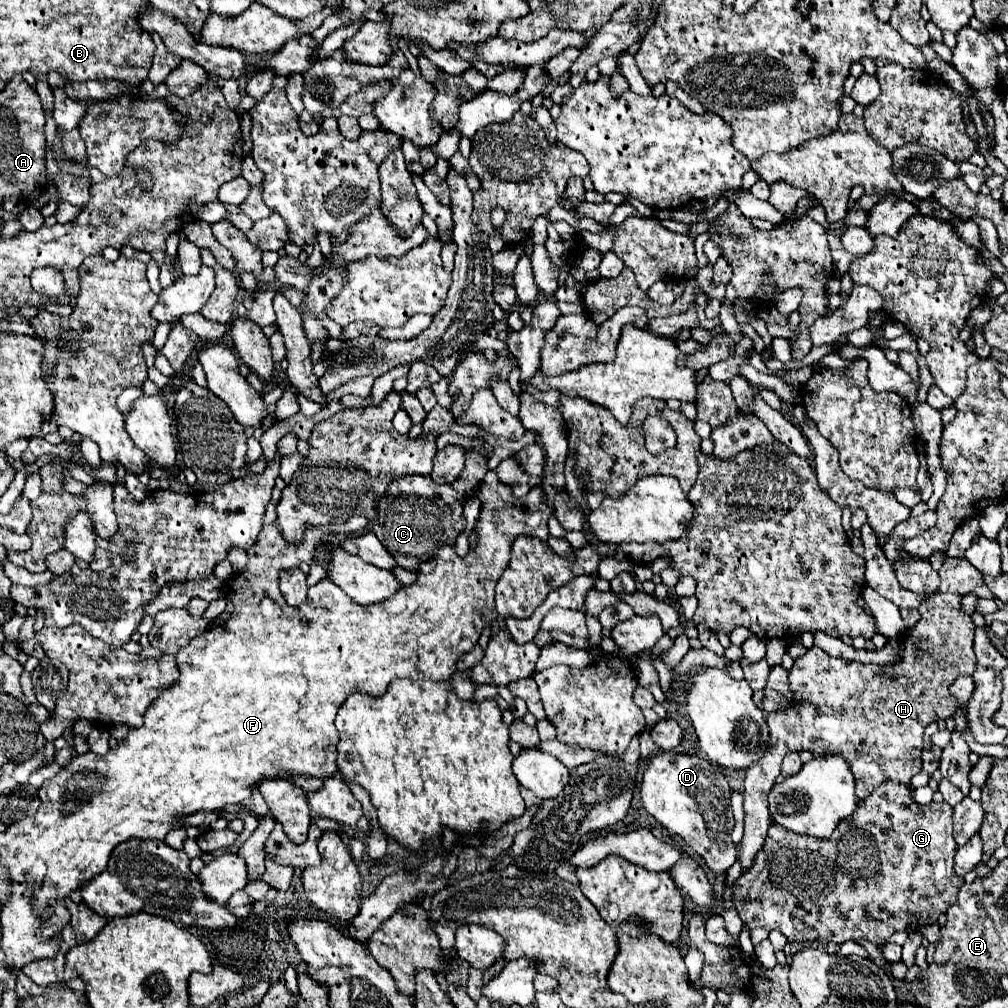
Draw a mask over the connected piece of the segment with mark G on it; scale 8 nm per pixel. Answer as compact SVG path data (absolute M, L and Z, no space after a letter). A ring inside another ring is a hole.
M884 781L884 785L876 787L872 791L872 795L868 799L864 799L856 813L848 819L842 821L830 839L816 839L816 837L804 837L798 833L792 833L788 829L784 829L782 825L778 825L776 821L772 821L764 847L762 851L756 855L752 869L748 869L746 873L742 873L734 883L732 883L732 903L740 915L740 919L748 925L748 927L764 927L768 931L776 929L780 933L784 933L788 937L788 941L832 941L832 943L842 943L842 941L860 941L866 939L874 945L884 945L884 941L890 939L890 935L894 935L896 931L902 929L922 929L926 923L936 923L938 917L942 913L948 911L948 907L956 901L956 893L960 889L960 877L954 871L954 851L956 851L956 841L953 837L953 820L952 807L948 803L928 803L928 805L918 805L910 799L908 789L904 789L904 785L896 785L896 781Z

